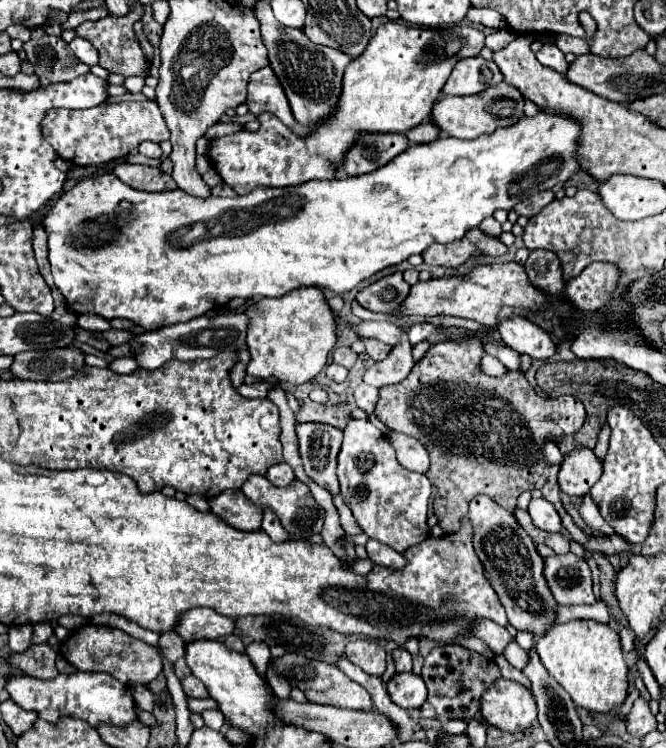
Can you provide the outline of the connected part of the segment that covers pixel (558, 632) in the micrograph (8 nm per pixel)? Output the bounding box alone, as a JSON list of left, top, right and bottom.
[536,620,630,714]

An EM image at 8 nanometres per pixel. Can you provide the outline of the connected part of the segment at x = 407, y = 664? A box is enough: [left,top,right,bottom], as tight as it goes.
[392,648,412,672]

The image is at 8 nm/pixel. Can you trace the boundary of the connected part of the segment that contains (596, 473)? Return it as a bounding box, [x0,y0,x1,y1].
[558,446,602,496]

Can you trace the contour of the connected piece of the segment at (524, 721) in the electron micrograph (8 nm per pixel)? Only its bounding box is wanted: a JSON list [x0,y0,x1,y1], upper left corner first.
[480,678,536,732]

